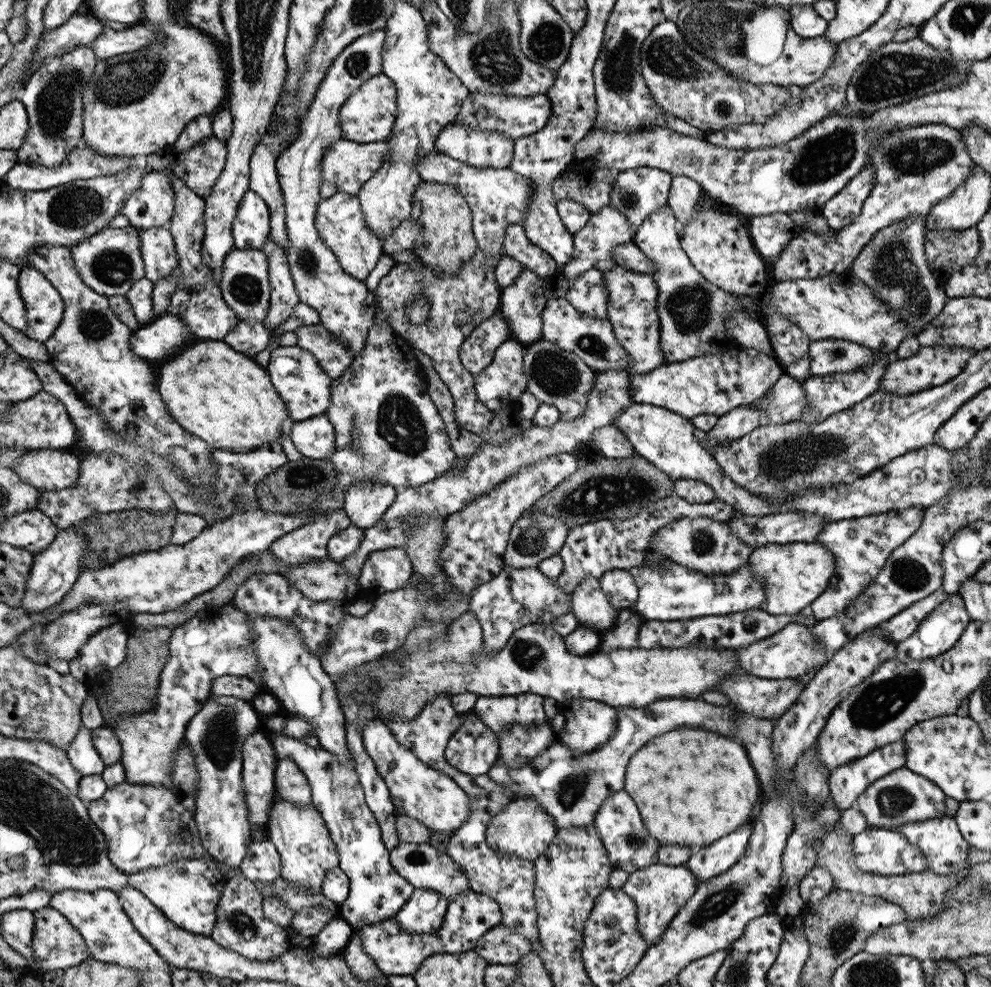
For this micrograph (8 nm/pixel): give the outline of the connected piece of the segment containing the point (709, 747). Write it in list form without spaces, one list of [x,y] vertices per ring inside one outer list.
[[[680,728],[652,738],[628,761],[624,784],[623,790],[636,802],[649,834],[661,846],[676,845],[693,851],[712,845],[714,840],[746,824],[752,816],[758,794],[762,794],[746,750],[728,736],[700,728]]]

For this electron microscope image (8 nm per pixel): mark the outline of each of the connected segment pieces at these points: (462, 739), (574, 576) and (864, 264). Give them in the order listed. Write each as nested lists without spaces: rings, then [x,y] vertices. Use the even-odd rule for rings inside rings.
[[[468,714],[464,724],[450,738],[445,758],[460,773],[478,777],[492,769],[498,760],[498,754],[498,736],[476,716]]]
[[[670,496],[648,504],[638,516],[630,516],[625,519],[610,517],[579,525],[577,529],[569,530],[559,552],[563,558],[563,569],[557,578],[559,587],[566,594],[572,594],[575,587],[587,576],[600,579],[609,570],[630,570],[642,566],[645,562],[645,550],[648,548],[654,532],[672,524],[675,520],[698,518],[699,516],[728,521],[732,517],[745,517],[746,515],[720,500],[694,504],[694,502],[688,502],[684,497]]]
[[[909,216],[899,223],[884,228],[874,234],[874,237],[862,252],[852,262],[852,273],[872,290],[876,300],[884,302],[888,310],[892,308],[915,334],[908,336],[901,342],[899,350],[896,350],[898,359],[908,358],[919,350],[917,334],[920,331],[931,330],[932,319],[942,310],[948,296],[945,295],[943,285],[936,280],[932,270],[928,268],[925,254],[926,229],[925,218],[927,216]]]

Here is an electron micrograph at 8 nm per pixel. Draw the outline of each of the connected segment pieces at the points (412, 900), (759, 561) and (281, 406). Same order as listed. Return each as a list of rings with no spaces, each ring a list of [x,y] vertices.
[[[415,888],[394,919],[401,929],[409,933],[432,934],[442,926],[448,901],[436,891]]]
[[[818,542],[768,543],[758,546],[748,557],[747,565],[751,567],[751,574],[764,583],[765,601],[761,609],[774,616],[799,614],[803,608],[814,602],[824,592],[824,589],[827,589],[827,586],[831,584],[831,576],[835,575],[837,569],[835,568],[835,556],[831,550]]]
[[[195,338],[182,351],[162,362],[158,385],[172,418],[192,434],[199,435],[213,450],[252,452],[264,444],[276,443],[292,424],[287,403],[270,380],[265,368],[242,356],[230,343]]]

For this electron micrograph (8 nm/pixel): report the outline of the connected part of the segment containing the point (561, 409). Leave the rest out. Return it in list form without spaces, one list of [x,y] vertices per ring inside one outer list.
[[[540,339],[525,347],[524,375],[528,378],[526,391],[534,394],[540,404],[557,408],[560,420],[573,420],[582,416],[596,372],[590,369],[573,352],[558,348],[553,342]]]

